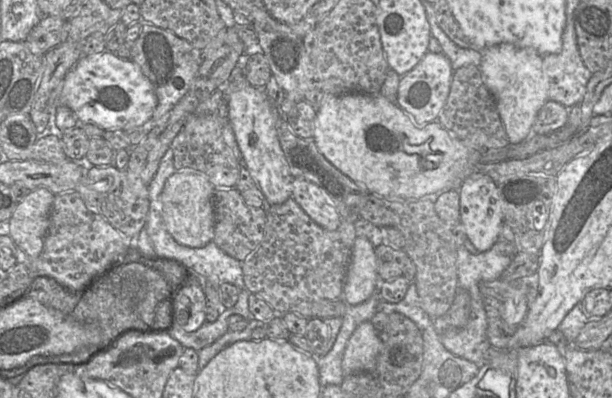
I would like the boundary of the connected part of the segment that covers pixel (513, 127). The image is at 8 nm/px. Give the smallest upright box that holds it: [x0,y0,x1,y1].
[479,43,549,145]

